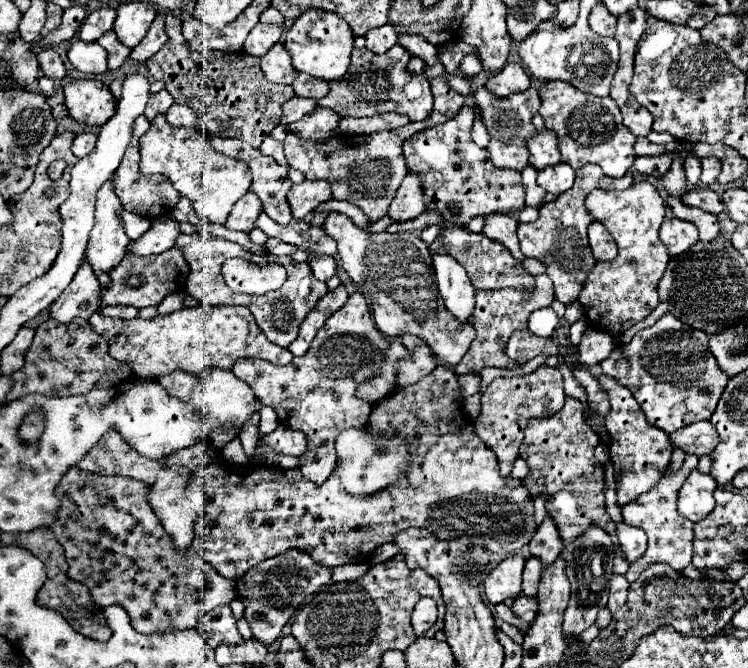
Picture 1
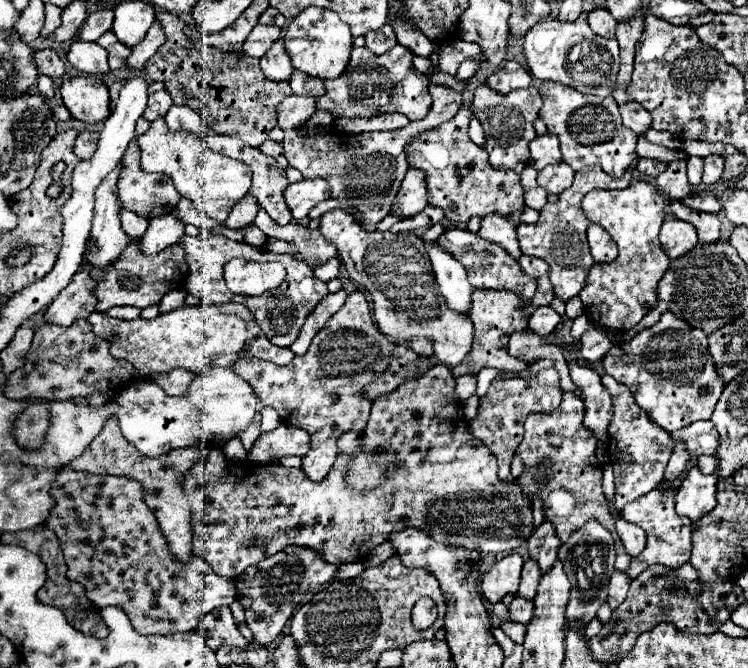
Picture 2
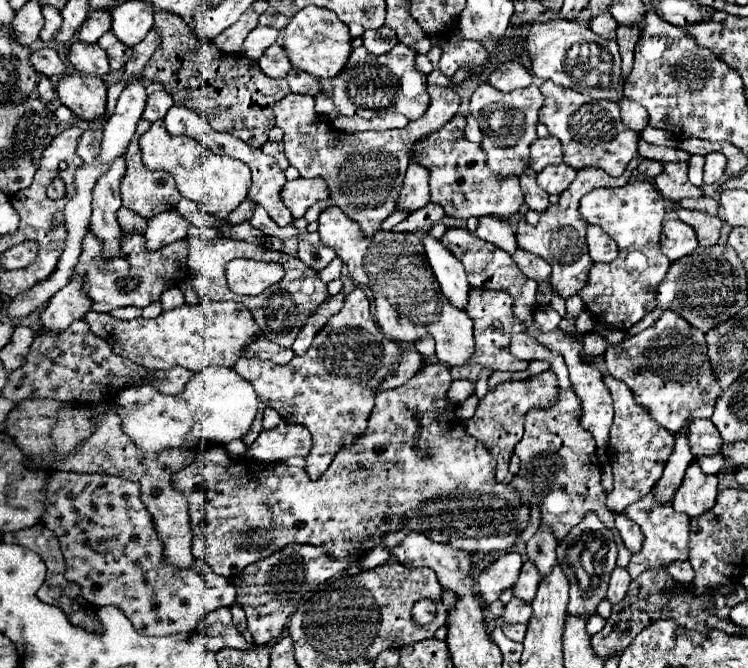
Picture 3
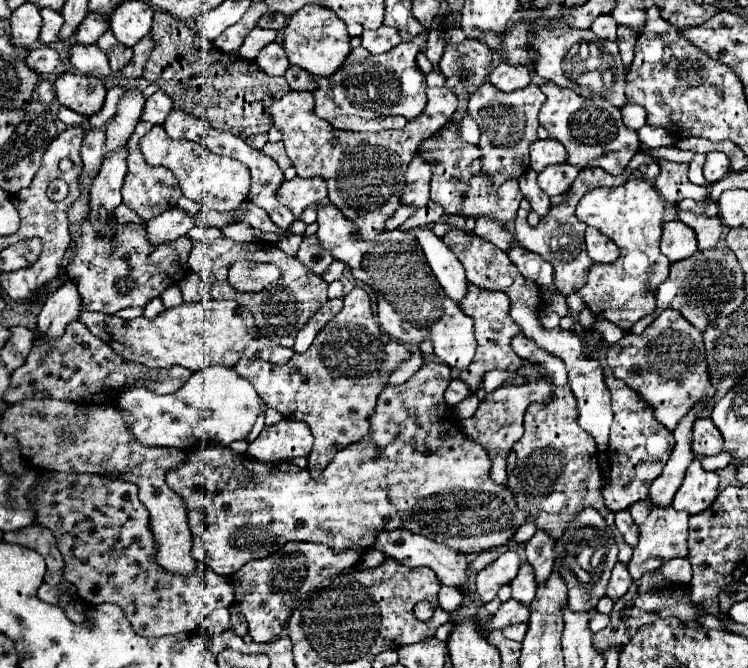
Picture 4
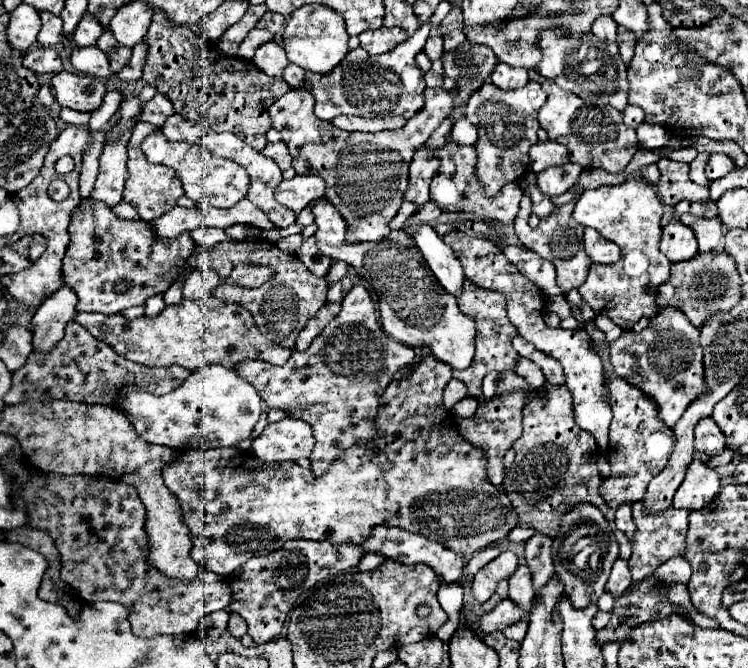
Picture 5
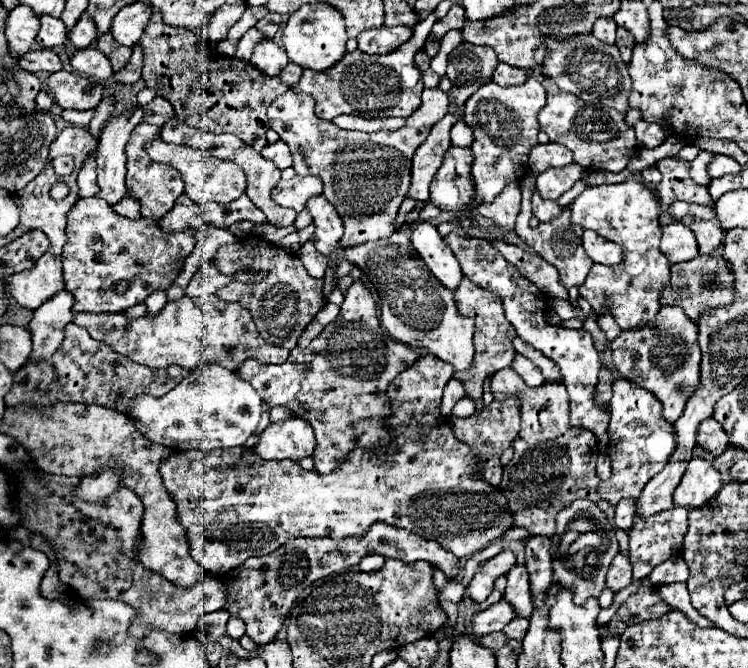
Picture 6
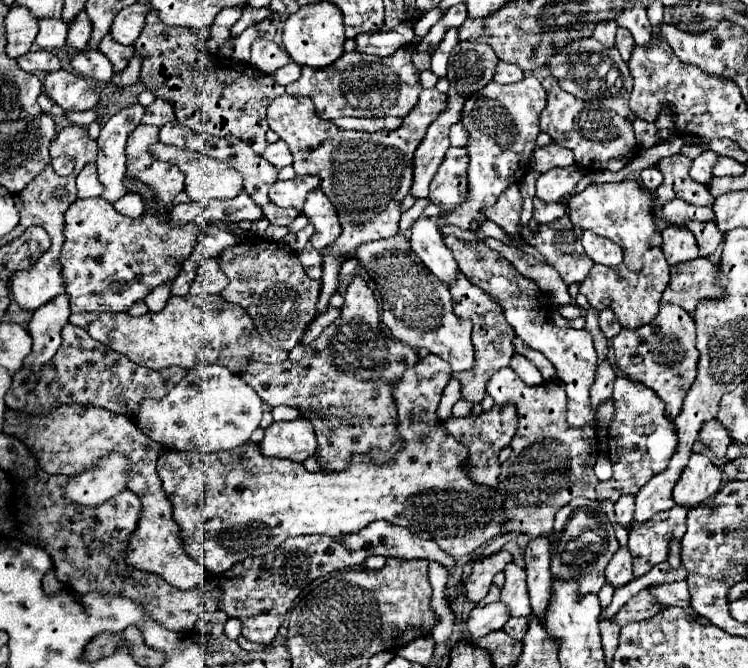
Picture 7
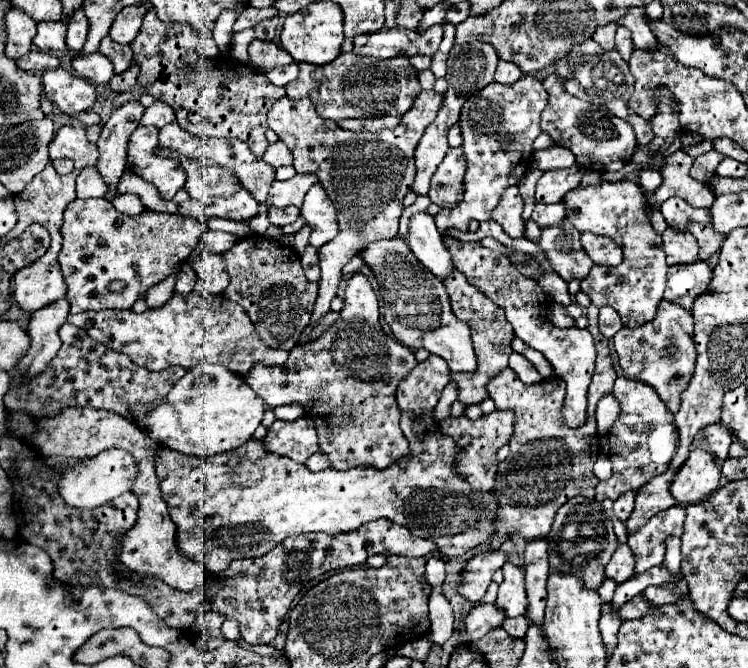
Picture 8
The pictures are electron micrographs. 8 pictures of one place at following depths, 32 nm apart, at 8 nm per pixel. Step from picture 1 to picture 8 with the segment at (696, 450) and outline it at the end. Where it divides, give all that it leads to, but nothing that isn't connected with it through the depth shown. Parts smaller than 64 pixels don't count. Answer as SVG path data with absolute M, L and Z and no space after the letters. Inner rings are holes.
M720 422L710 424L708 428L704 428L704 436L716 458L720 458L720 460L728 458L728 448L732 444L732 432L724 424L720 424Z

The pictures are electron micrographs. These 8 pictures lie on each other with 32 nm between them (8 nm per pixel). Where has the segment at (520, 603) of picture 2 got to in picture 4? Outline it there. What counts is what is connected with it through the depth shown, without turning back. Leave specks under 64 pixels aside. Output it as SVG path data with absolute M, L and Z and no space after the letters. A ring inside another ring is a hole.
M506 600L506 602L502 602L502 606L498 608L496 614L492 614L486 622L482 622L482 630L492 632L492 630L502 630L508 624L526 622L528 612L530 612L530 608L524 608L522 604L516 604L516 600Z

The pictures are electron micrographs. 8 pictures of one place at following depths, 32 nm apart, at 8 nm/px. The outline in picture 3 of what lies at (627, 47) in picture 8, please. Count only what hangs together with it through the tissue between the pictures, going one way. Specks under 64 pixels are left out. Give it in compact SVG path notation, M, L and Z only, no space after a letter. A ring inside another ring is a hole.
M618 26L618 46L620 46L620 56L622 56L622 72L624 72L624 80L628 76L628 72L632 70L632 60L634 60L634 46L640 38L640 32L636 32L636 28L628 28L628 26Z

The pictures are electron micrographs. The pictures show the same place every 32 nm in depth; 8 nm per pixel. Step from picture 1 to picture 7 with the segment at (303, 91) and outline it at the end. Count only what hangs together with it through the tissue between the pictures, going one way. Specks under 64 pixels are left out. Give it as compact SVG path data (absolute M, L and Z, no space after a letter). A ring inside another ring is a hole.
M294 62L288 64L288 66L284 66L284 68L278 68L276 72L270 74L270 78L272 78L276 84L280 84L280 86L286 86L286 84L290 84L290 82L296 82L298 76L300 76L300 66L294 64Z

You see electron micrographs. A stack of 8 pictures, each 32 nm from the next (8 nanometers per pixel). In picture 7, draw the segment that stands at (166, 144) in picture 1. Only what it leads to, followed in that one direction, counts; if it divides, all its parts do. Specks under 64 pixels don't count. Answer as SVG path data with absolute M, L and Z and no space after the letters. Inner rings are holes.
M160 142L154 144L150 152L158 160L176 162L176 166L185 175L184 190L191 200L206 201L212 198L227 200L236 197L236 194L240 194L244 190L242 176L236 172L236 169L224 162L216 161L208 156L200 156L196 152L180 152L180 148L168 148Z

